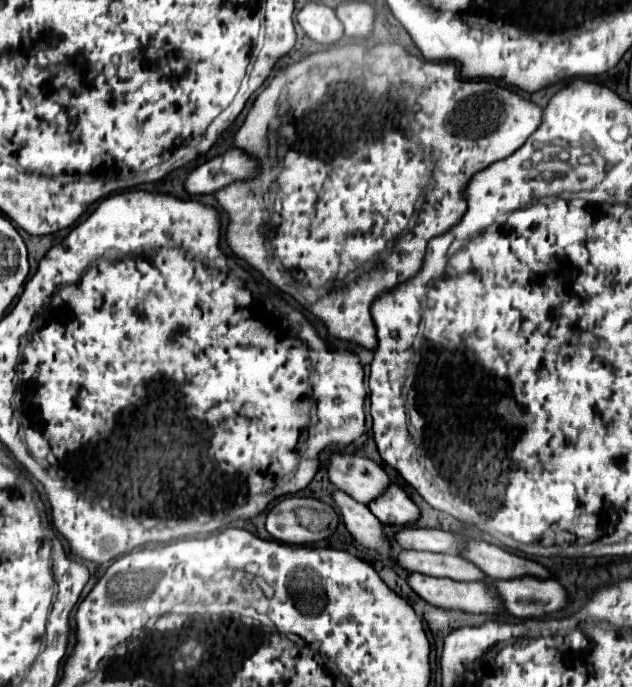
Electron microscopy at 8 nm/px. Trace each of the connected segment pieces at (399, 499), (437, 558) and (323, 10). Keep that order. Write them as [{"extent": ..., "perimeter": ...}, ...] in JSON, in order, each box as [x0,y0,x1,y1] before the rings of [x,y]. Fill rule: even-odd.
[{"extent":[370,484,420,526],"perimeter":[[[392,484],[378,500],[370,502],[370,512],[388,526],[408,526],[420,518],[418,506],[396,484]]]},{"extent":[398,550,486,582],"perimeter":[[[402,550],[398,554],[398,564],[402,568],[408,568],[410,572],[420,572],[426,576],[450,578],[450,580],[460,580],[460,582],[478,582],[482,580],[482,576],[486,576],[478,566],[452,554]]]},{"extent":[298,2,344,44],"perimeter":[[[322,2],[306,4],[298,14],[298,24],[302,30],[318,44],[336,44],[344,38],[344,28],[336,18],[334,10]]]}]

